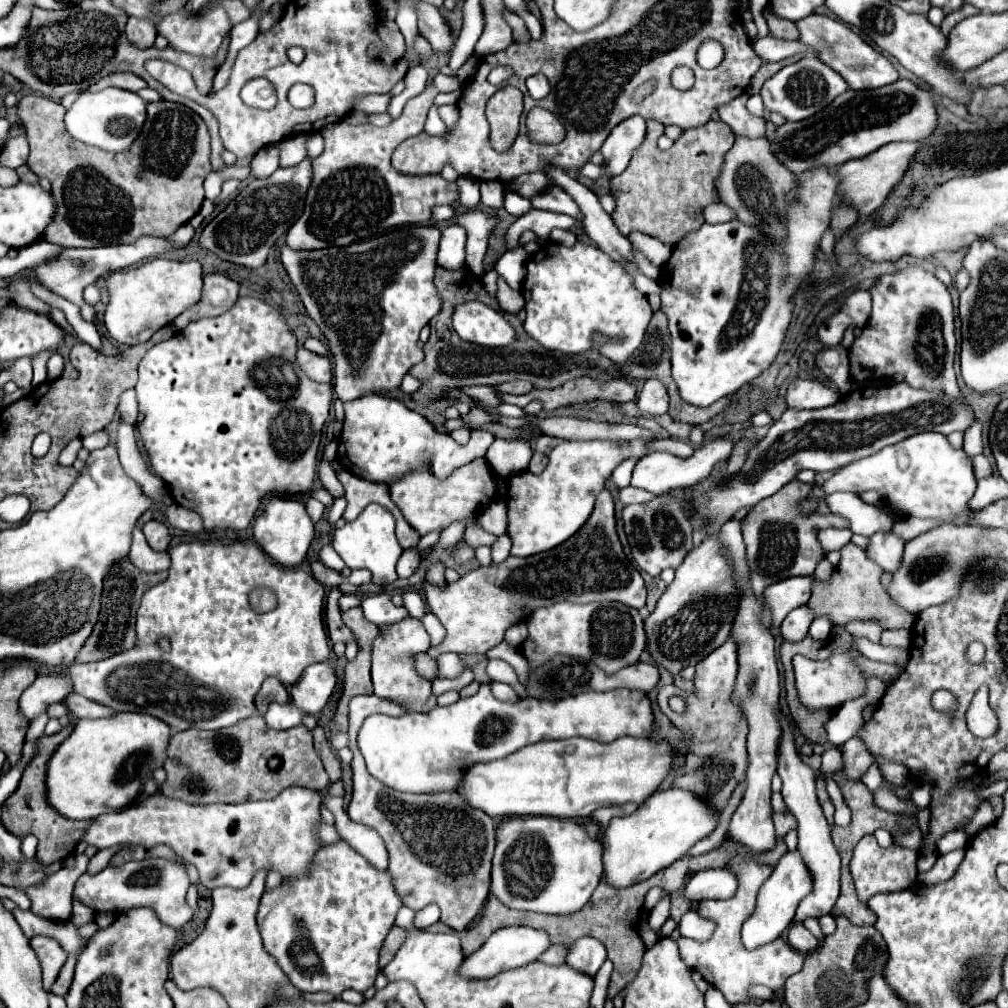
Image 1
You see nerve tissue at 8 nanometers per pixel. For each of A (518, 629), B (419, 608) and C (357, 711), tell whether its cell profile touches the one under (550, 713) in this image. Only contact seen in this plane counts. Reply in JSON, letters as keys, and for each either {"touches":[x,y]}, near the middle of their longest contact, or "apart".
{"A":"apart","B":"apart","C":{"touches":[376,777]}}

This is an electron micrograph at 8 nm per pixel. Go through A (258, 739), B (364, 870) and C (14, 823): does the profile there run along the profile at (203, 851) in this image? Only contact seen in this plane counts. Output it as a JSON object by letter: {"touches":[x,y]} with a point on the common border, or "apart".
{"A":{"touches":[240,802]},"B":{"touches":[306,868]},"C":{"touches":[84,830]}}

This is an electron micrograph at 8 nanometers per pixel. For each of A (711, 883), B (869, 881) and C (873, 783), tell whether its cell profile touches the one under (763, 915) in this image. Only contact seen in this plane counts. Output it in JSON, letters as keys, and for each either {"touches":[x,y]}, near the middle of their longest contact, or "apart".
{"A":"apart","B":"apart","C":"apart"}

